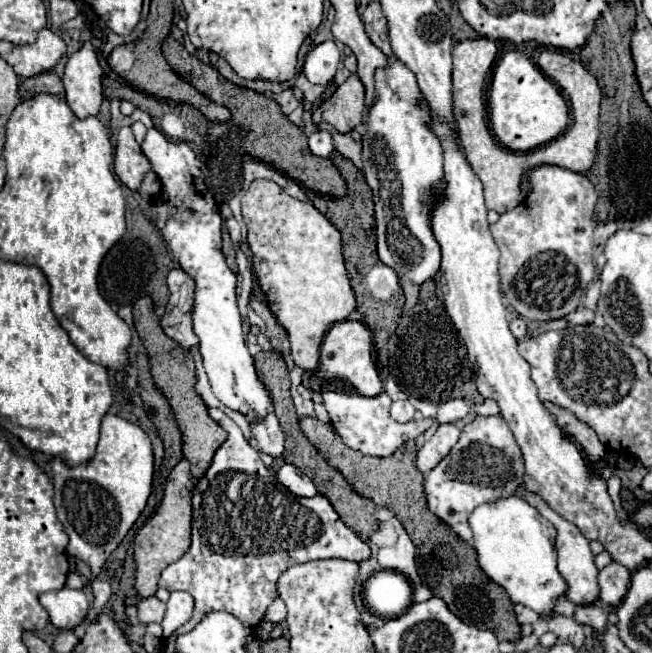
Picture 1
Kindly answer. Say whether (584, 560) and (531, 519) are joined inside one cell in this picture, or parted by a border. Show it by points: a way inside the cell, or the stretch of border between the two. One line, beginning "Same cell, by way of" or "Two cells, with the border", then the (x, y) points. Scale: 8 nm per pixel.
Two cells, with the border (520, 494), (520, 497), (526, 500), (527, 504), (536, 508), (537, 512), (555, 527), (558, 569), (563, 580), (567, 583), (565, 595)

